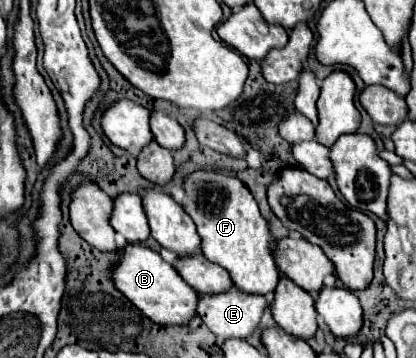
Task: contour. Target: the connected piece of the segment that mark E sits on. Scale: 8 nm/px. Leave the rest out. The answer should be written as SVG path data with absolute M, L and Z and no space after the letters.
M233 287L227 293L201 295L197 313L219 339L247 339L259 331L265 307L263 295L249 295Z

